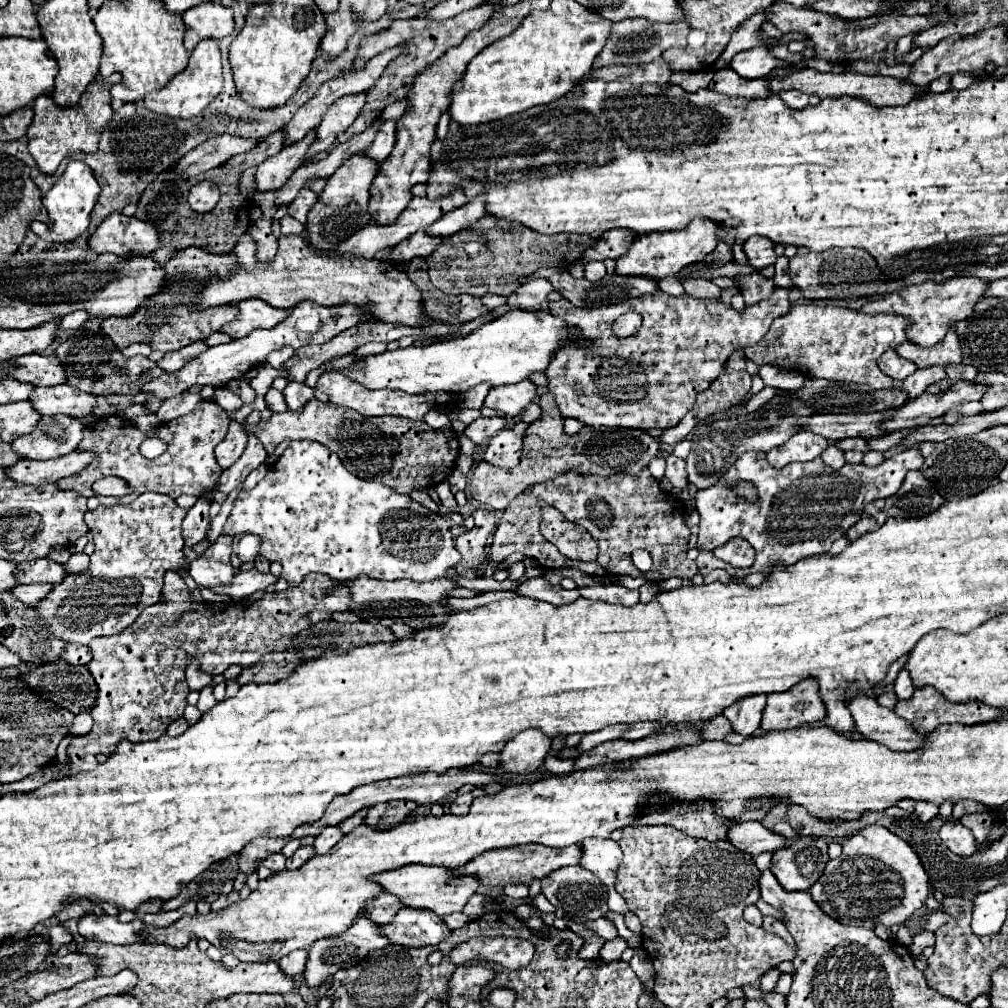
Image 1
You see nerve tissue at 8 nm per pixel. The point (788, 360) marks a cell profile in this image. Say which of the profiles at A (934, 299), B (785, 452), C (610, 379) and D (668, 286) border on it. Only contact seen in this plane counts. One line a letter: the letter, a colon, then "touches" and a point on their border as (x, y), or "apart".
A: touches (891, 313)
B: apart
C: touches (769, 328)
D: apart

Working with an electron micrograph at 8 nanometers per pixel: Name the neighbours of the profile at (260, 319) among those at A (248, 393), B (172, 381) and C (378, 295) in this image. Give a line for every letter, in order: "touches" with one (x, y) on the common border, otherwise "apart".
A: apart
B: touches (262, 328)
C: touches (265, 302)

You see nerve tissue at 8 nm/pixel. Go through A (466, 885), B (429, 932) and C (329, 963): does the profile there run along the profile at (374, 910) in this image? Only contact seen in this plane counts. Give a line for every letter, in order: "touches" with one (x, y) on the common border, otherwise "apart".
A: touches (397, 896)
B: touches (393, 918)
C: touches (372, 920)

